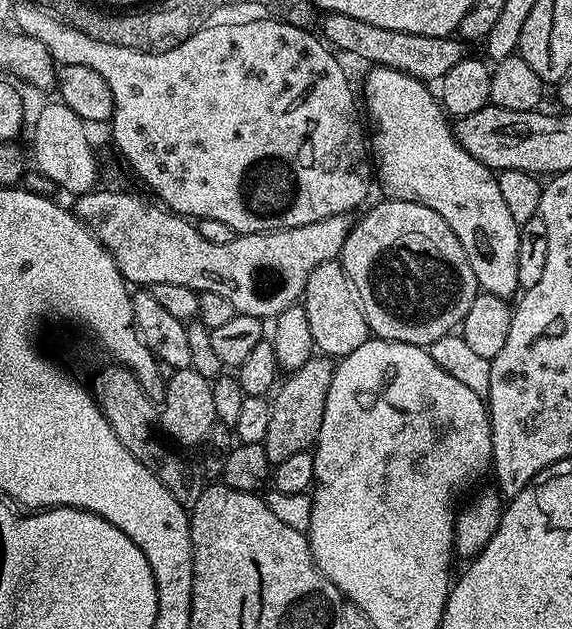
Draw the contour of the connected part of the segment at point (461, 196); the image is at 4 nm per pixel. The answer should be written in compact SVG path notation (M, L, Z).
M371 66L368 71L367 79L363 82L363 94L367 97L365 114L366 117L367 114L371 117L371 126L375 129L375 135L370 135L369 138L369 150L373 155L373 170L377 175L378 185L380 182L387 193L384 195L391 200L420 202L423 206L433 208L433 212L437 212L437 216L441 216L441 220L445 220L445 224L453 228L453 236L461 240L461 248L465 248L465 256L469 256L469 268L473 268L473 276L480 291L498 298L514 299L519 290L519 224L514 222L512 213L501 196L496 175L488 166L481 164L481 160L469 156L469 152L461 148L448 115L428 83L384 66Z

